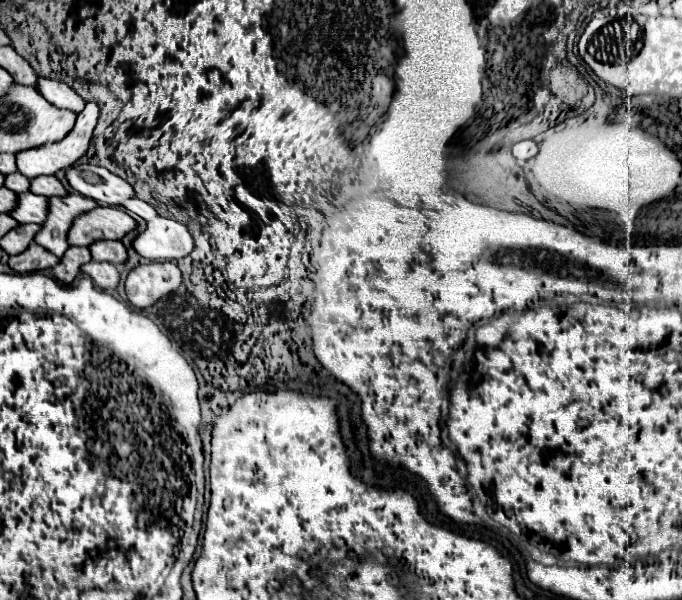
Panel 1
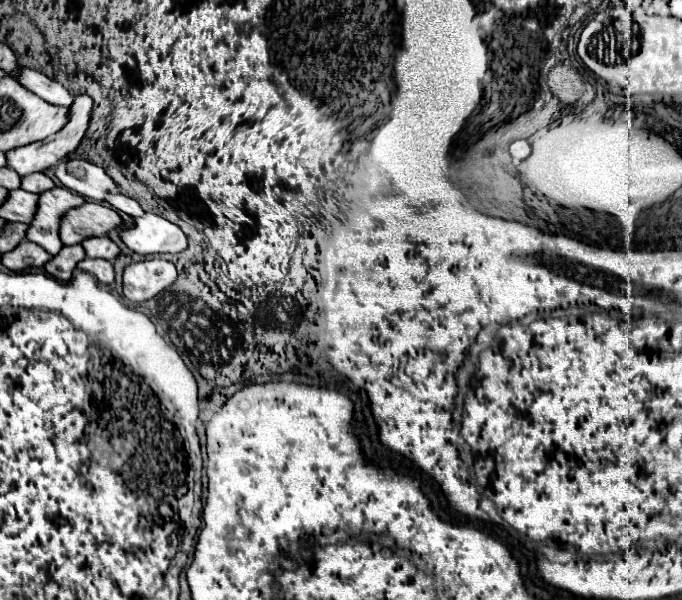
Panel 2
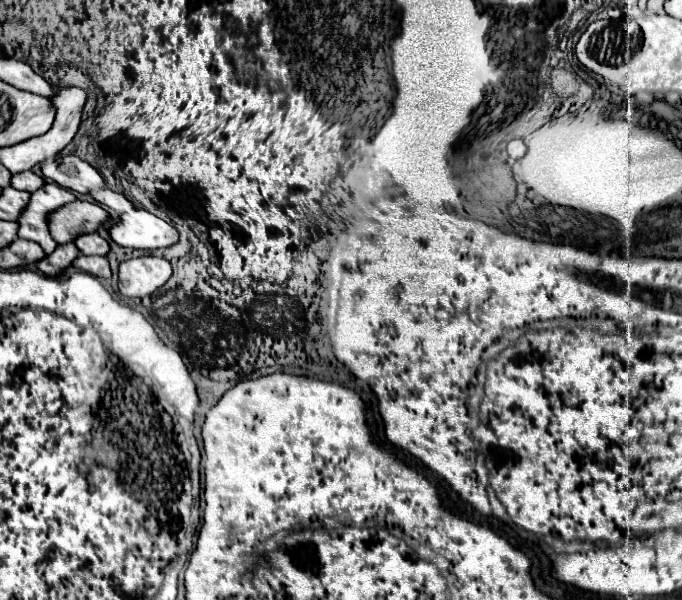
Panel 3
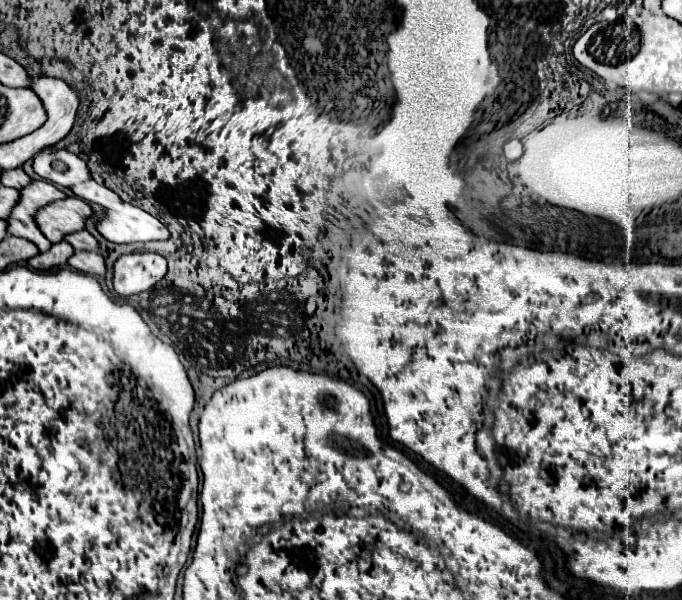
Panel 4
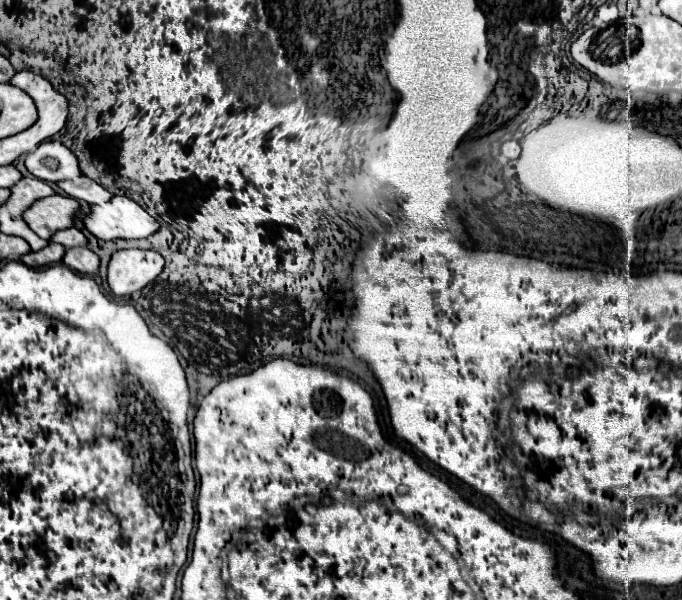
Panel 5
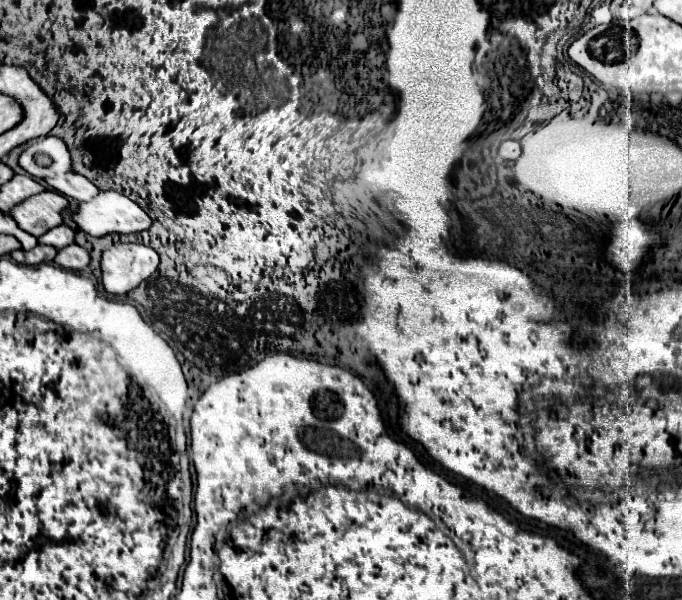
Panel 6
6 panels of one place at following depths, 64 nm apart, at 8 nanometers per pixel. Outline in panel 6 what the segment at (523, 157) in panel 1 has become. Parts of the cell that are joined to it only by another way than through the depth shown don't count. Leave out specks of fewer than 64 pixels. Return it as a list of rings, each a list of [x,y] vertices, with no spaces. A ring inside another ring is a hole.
[[[504,140],[498,148],[498,154],[502,160],[516,160],[516,158],[520,158],[522,150],[520,150],[520,144],[516,140]]]

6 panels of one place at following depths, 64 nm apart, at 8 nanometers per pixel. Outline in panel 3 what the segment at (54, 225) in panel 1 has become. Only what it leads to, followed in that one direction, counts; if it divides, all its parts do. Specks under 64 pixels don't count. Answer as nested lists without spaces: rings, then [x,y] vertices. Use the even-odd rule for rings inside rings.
[[[46,182],[44,188],[30,192],[28,208],[24,208],[24,212],[20,212],[20,220],[16,220],[18,238],[32,240],[40,244],[46,254],[50,254],[56,248],[56,242],[48,232],[48,214],[72,200],[76,200],[76,196],[54,182]]]

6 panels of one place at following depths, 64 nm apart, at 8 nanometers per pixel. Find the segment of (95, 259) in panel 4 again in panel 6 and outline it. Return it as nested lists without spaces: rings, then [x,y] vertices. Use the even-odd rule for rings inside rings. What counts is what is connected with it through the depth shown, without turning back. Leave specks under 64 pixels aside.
[[[68,244],[68,248],[60,248],[54,262],[62,268],[72,268],[72,270],[84,270],[90,262],[88,252],[78,246],[78,244]]]

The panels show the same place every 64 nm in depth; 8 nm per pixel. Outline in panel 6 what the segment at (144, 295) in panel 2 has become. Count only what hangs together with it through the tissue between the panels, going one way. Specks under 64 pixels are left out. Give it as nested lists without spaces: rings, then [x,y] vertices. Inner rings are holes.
[[[116,242],[102,252],[102,286],[108,294],[122,296],[144,282],[158,268],[158,254],[150,246]]]

